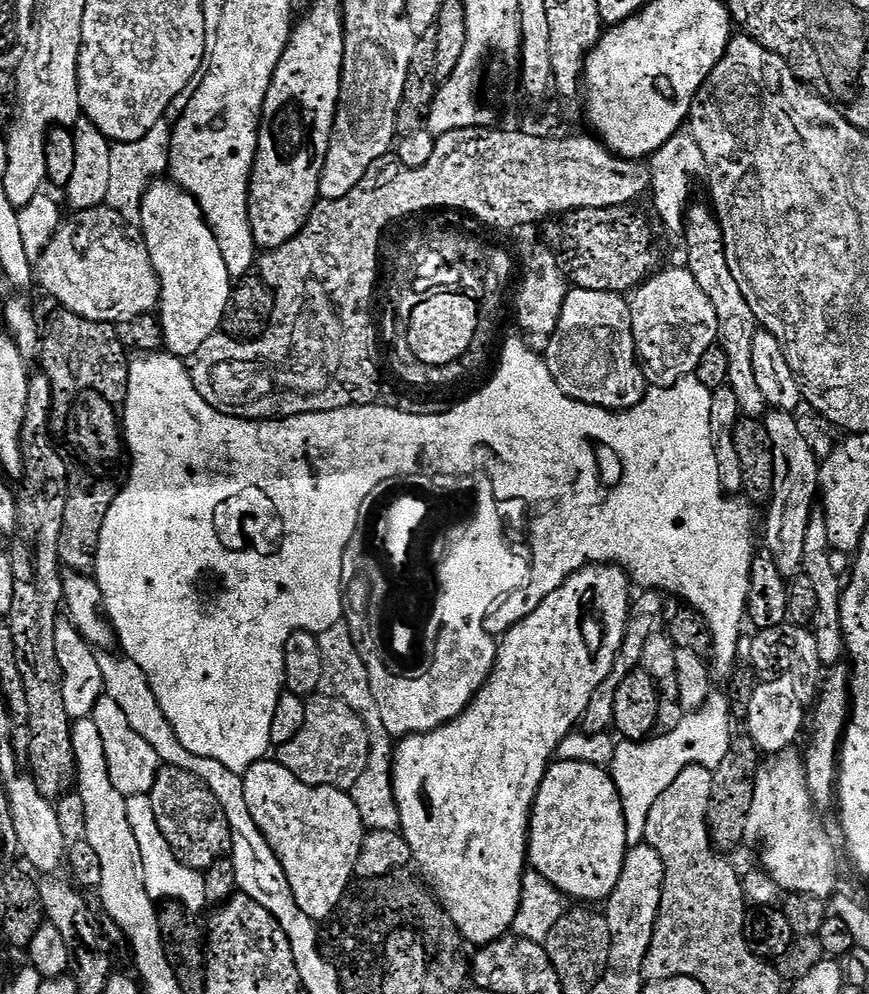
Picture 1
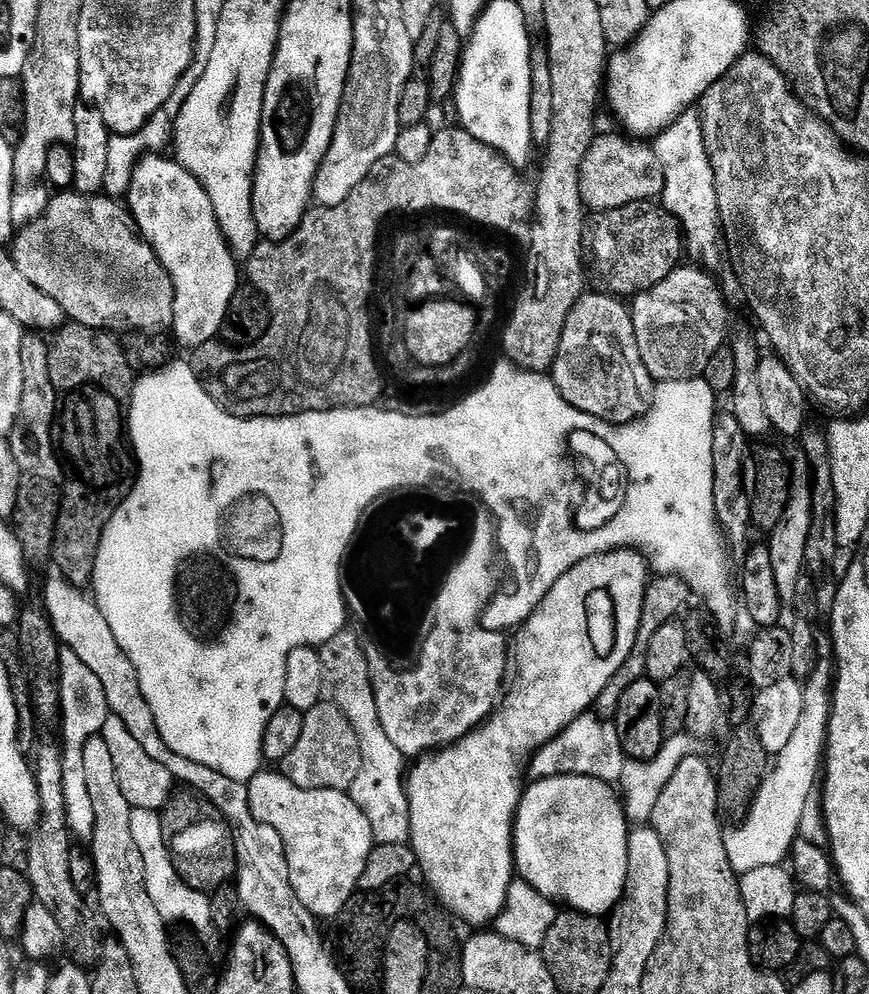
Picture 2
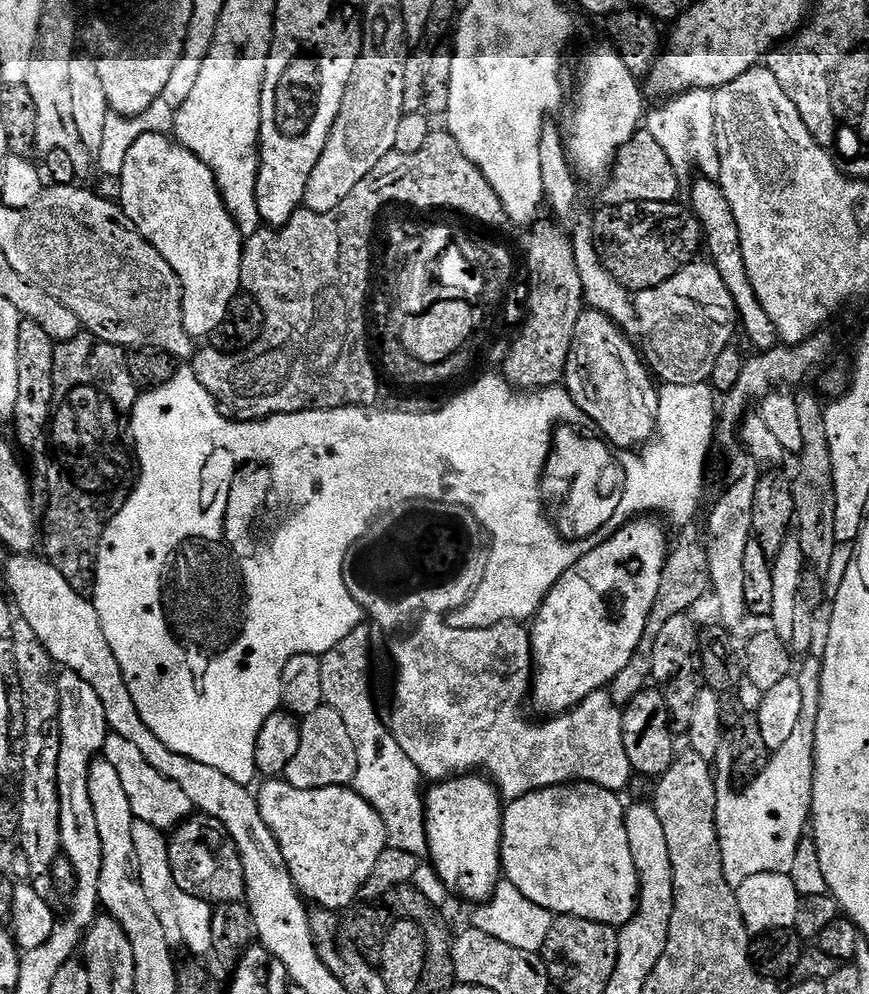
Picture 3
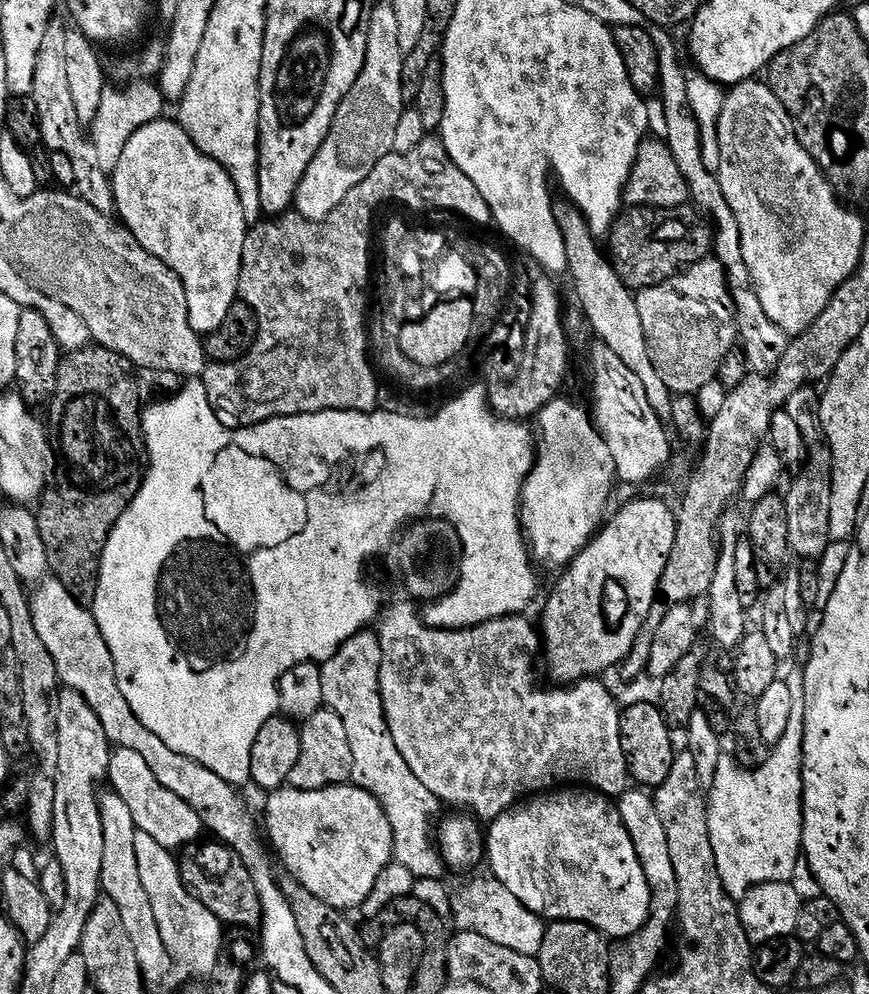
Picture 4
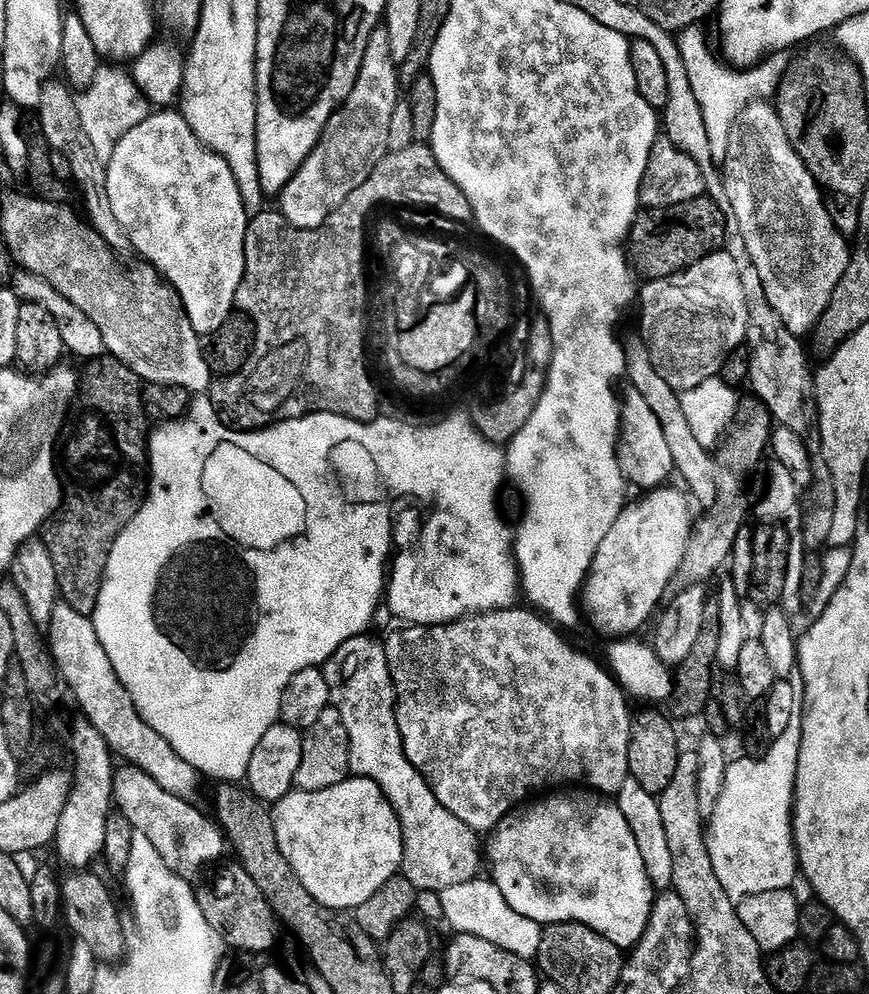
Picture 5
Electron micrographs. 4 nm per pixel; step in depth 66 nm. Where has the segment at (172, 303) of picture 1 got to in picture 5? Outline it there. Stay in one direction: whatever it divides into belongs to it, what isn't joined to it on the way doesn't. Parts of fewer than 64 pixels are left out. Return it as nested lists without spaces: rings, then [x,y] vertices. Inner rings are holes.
[[[156,110],[145,118],[141,125],[135,126],[116,144],[114,156],[107,166],[108,183],[106,185],[110,194],[110,204],[114,206],[114,218],[124,227],[124,232],[128,235],[128,243],[134,249],[137,248],[139,255],[147,260],[153,268],[157,269],[161,276],[176,289],[177,294],[182,298],[186,314],[194,326],[196,333],[201,338],[206,338],[210,333],[217,332],[228,317],[233,315],[236,308],[236,295],[238,286],[244,277],[244,267],[246,266],[246,230],[248,229],[249,214],[246,206],[242,202],[242,194],[238,190],[238,182],[234,178],[234,170],[230,170],[228,163],[218,154],[210,151],[205,144],[196,137],[194,130],[184,121],[183,115],[176,110]]]

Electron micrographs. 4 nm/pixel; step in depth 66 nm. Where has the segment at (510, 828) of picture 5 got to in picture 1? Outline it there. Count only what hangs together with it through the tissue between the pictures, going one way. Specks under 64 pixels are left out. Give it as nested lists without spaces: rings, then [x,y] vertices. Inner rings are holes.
[[[557,759],[549,764],[536,800],[532,803],[532,819],[528,830],[528,864],[535,872],[549,880],[565,897],[572,899],[573,896],[576,899],[573,901],[604,902],[622,878],[629,847],[626,818],[611,775],[601,765],[587,764],[581,760]]]

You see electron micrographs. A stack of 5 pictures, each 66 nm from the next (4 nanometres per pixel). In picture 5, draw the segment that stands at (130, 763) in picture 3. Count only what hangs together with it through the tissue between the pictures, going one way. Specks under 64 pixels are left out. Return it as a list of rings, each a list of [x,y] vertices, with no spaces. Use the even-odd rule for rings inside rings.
[[[133,766],[120,767],[115,769],[112,777],[112,794],[115,807],[121,815],[124,815],[132,823],[133,829],[139,835],[150,838],[150,843],[154,845],[154,850],[158,850],[158,854],[162,854],[162,858],[170,866],[170,870],[174,870],[174,874],[178,874],[182,879],[189,882],[195,881],[195,876],[207,864],[214,863],[223,854],[224,844],[226,848],[226,837],[220,824],[212,818],[207,820],[195,808],[195,803],[183,800],[182,798],[174,798],[174,794],[166,794],[166,790],[162,790],[162,786],[158,786],[158,782],[154,782],[154,778],[150,778],[150,774],[146,774],[141,768]]]

